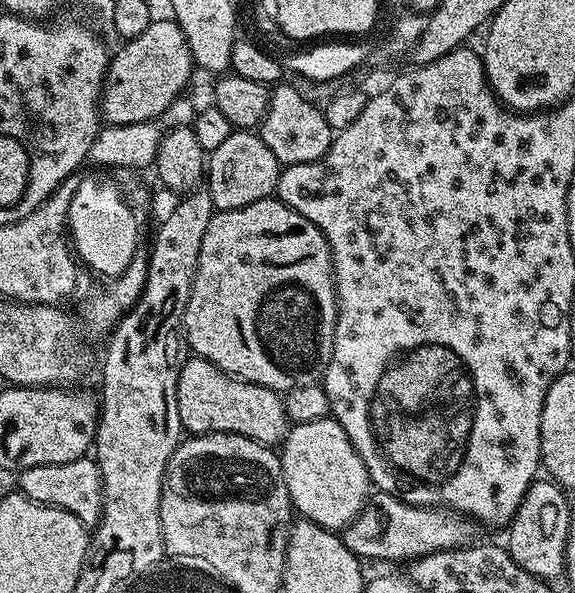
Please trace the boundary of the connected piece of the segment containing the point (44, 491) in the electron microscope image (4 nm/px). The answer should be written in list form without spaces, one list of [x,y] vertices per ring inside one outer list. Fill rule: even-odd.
[[[84,456],[65,464],[37,464],[37,468],[18,471],[17,478],[18,493],[24,494],[29,500],[69,512],[77,516],[77,520],[81,520],[85,527],[94,528],[99,525],[99,517],[103,514],[103,481],[94,457]]]

